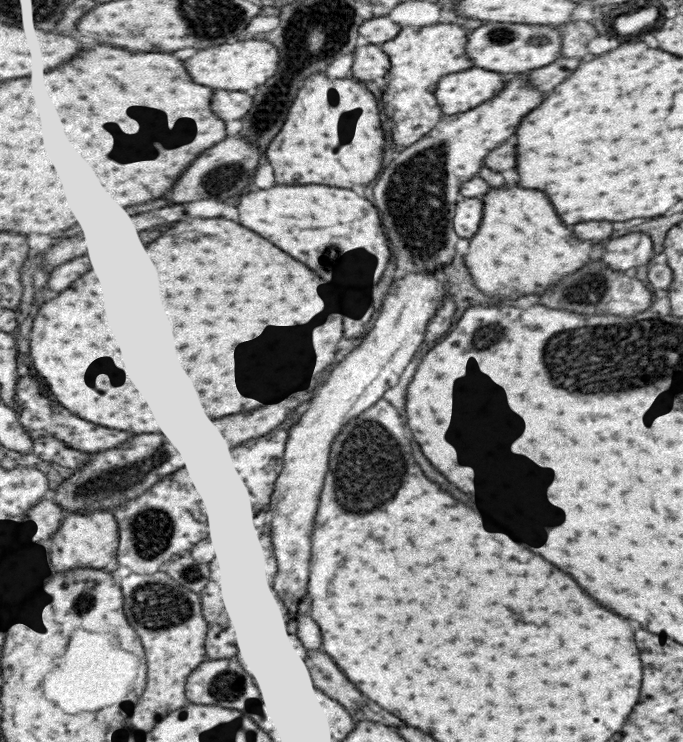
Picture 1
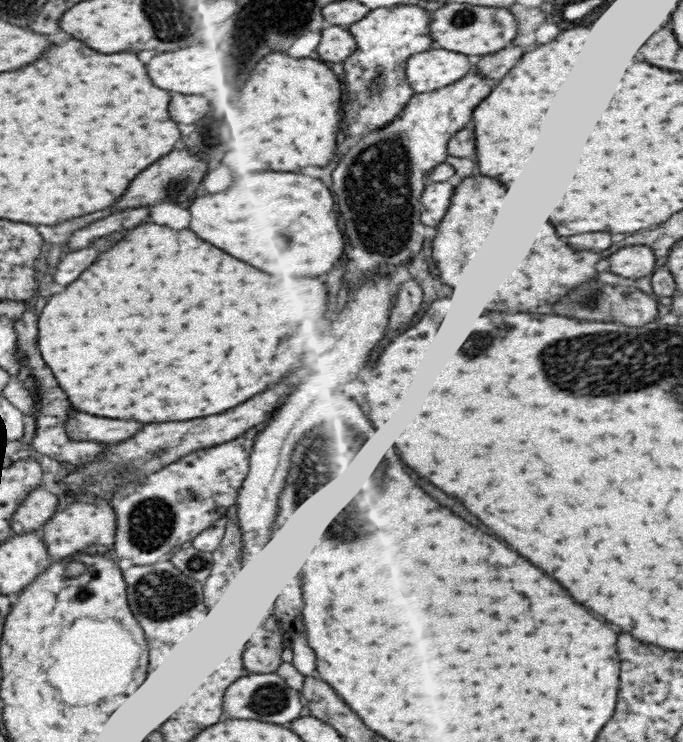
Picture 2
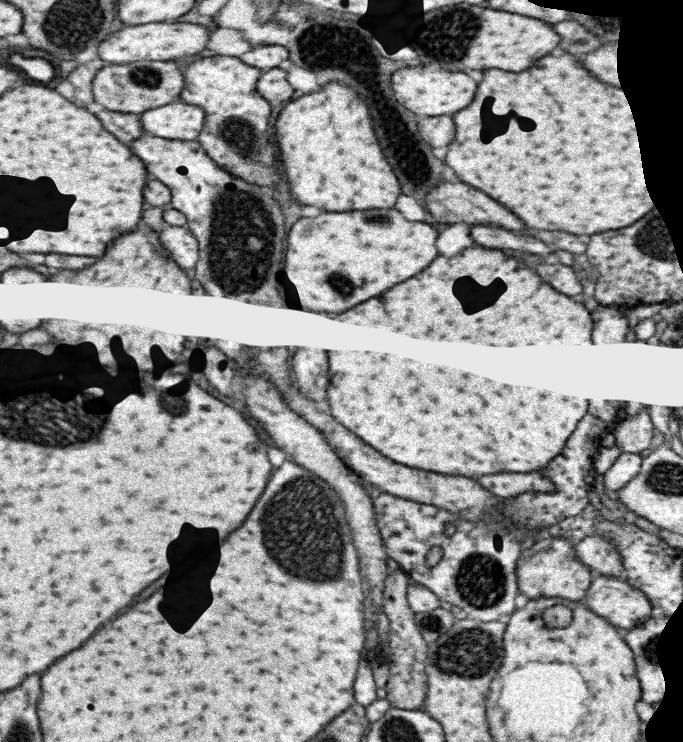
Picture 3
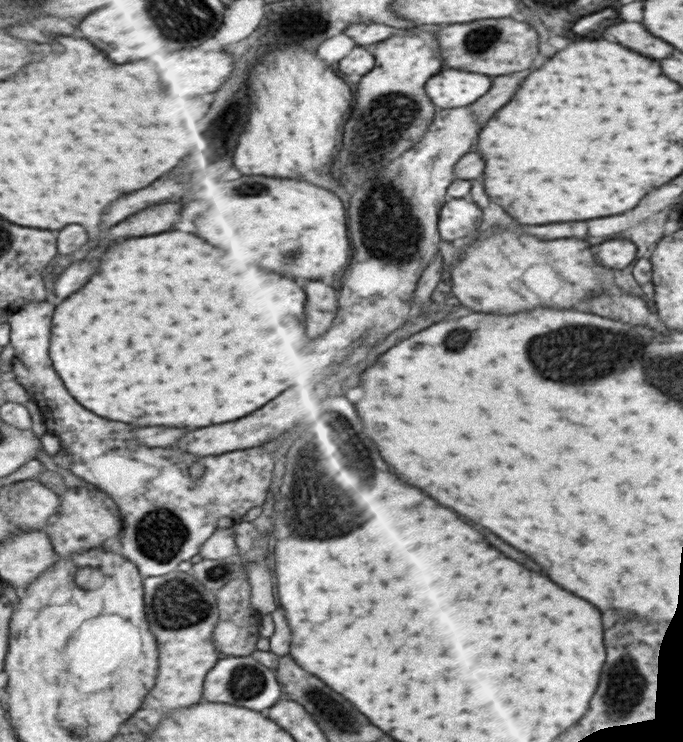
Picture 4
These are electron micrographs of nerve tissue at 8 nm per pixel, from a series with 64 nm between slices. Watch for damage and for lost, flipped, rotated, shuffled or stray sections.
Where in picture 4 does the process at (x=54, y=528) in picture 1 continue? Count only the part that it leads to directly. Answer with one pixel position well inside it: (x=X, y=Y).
(x=30, y=504)

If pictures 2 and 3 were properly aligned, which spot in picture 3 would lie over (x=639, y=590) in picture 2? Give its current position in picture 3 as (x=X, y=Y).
(x=16, y=640)

